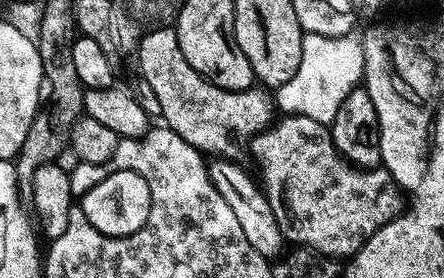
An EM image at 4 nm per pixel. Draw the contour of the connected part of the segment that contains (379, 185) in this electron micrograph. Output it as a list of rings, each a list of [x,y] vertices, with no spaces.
[[[289,114],[272,121],[266,130],[259,131],[249,143],[251,154],[263,169],[261,189],[267,196],[269,208],[276,217],[284,239],[299,248],[329,254],[336,260],[346,259],[357,251],[400,213],[401,191],[387,170],[361,170],[352,166],[331,142],[331,131],[324,123],[309,120],[300,114]]]

